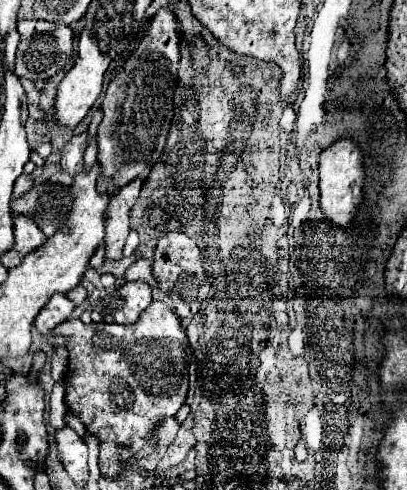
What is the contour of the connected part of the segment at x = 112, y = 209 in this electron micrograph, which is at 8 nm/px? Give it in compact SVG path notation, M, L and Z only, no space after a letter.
M136 178L128 186L124 186L108 204L106 210L106 258L120 260L126 236L130 232L130 208L134 206L138 192L142 186L142 178Z

